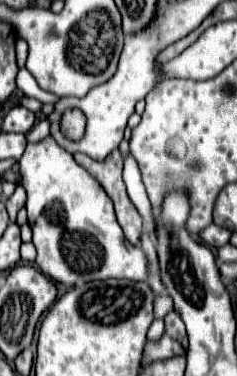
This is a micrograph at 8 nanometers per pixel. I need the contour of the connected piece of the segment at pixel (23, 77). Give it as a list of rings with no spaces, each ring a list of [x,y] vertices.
[[[23,67],[19,73],[17,73],[17,87],[27,95],[27,97],[33,97],[33,99],[39,99],[41,103],[51,103],[55,105],[59,101],[57,95],[51,95],[47,91],[43,91],[37,81],[33,79],[33,75]]]

